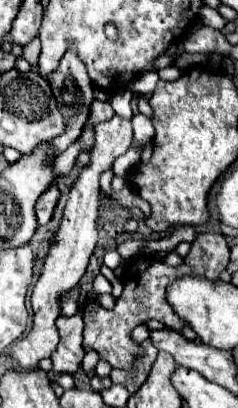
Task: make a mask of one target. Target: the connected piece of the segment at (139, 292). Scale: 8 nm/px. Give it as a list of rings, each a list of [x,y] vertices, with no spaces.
[[[139,256],[137,260],[133,260],[133,264],[127,266],[123,294],[117,298],[113,310],[105,310],[95,302],[85,304],[85,310],[83,310],[85,342],[83,342],[83,346],[93,348],[101,360],[111,364],[111,368],[129,368],[133,364],[133,360],[137,360],[141,356],[141,344],[137,344],[131,338],[131,334],[137,326],[145,324],[149,318],[159,320],[167,328],[185,334],[189,340],[195,340],[197,334],[193,332],[193,328],[187,322],[183,322],[181,318],[177,318],[177,312],[173,312],[173,308],[167,302],[167,286],[183,274],[185,274],[185,268],[181,272],[175,266],[167,266],[159,258]]]

